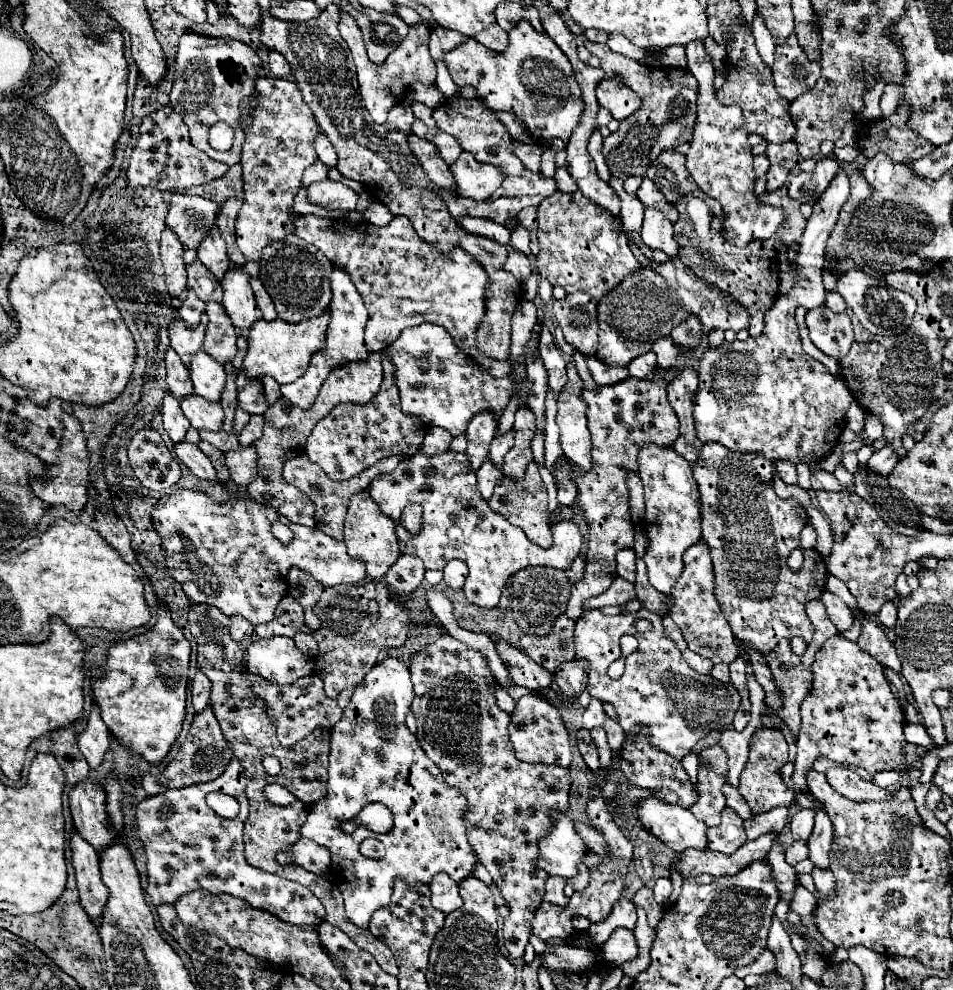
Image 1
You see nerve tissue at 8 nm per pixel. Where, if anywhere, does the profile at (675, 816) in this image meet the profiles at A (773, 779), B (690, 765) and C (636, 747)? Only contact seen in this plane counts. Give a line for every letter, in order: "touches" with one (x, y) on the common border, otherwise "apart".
A: apart
B: apart
C: touches (669, 803)

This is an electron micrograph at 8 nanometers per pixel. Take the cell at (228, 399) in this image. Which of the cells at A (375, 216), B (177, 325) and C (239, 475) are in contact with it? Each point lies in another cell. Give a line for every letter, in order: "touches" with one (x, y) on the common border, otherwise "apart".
A: apart
B: apart
C: apart

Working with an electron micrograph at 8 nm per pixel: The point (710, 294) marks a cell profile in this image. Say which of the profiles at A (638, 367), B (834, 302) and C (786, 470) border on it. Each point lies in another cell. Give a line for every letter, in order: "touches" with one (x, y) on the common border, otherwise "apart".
A: touches (637, 356)
B: apart
C: apart

